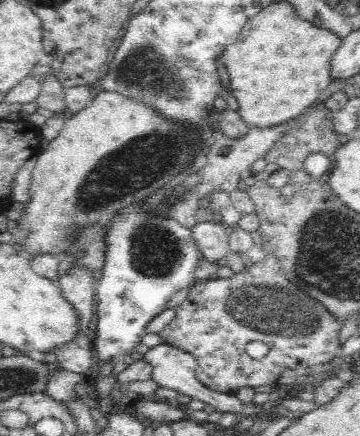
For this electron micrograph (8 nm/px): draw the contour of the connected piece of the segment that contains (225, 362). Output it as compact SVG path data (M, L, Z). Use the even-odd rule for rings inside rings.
M267 254L261 262L253 263L231 278L197 280L186 300L174 309L176 317L159 333L161 339L164 344L191 354L198 361L197 379L207 388L221 393L278 384L285 371L301 373L315 365L329 363L342 347L338 335L343 323L323 303L287 280L281 273L279 259L273 254ZM253 341L264 342L269 347L269 353L261 360L253 360L245 351L247 343Z

